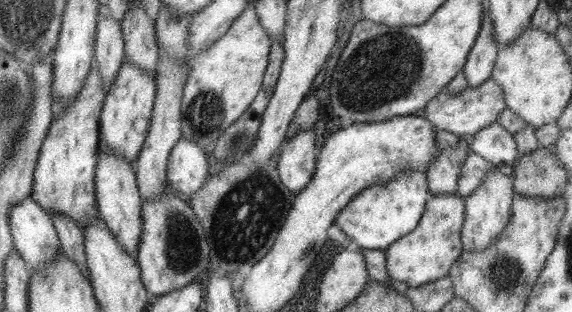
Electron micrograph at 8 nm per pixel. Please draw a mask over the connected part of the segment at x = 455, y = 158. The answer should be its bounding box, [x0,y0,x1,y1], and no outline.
[425,136,472,195]

